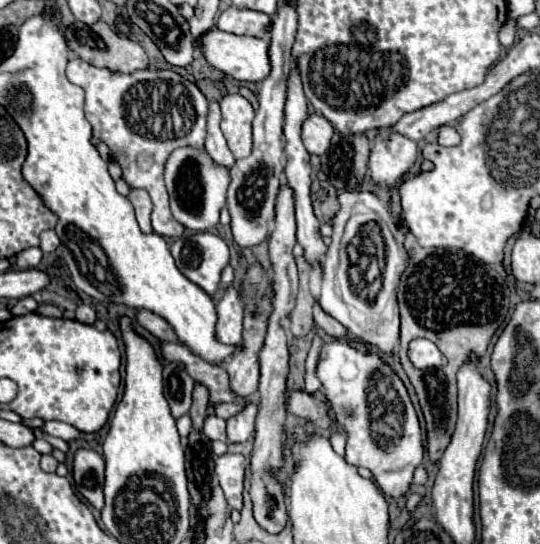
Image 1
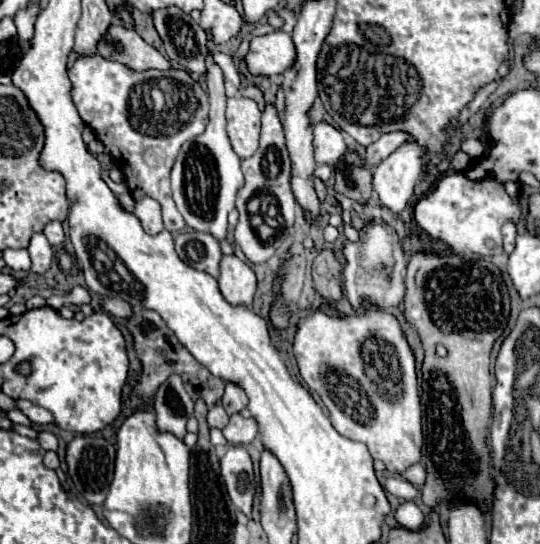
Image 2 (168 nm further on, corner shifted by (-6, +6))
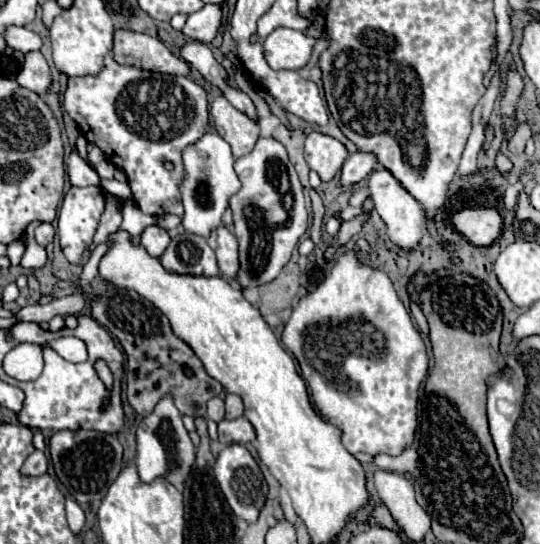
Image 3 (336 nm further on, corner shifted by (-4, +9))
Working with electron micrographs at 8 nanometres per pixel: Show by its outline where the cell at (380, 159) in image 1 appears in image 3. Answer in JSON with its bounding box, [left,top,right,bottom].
[370,167,424,251]

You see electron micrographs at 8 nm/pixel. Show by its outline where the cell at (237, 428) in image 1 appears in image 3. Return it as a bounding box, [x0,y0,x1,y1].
[218,417,256,445]

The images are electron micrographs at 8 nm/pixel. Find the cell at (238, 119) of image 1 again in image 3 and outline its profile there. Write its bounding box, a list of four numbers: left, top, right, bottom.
[210,95,260,157]

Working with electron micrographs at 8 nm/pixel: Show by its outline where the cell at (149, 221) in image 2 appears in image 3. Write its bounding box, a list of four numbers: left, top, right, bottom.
[140,225,170,257]

